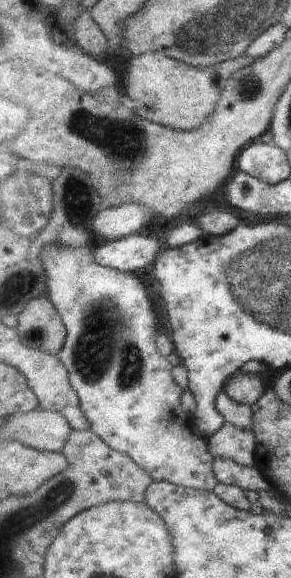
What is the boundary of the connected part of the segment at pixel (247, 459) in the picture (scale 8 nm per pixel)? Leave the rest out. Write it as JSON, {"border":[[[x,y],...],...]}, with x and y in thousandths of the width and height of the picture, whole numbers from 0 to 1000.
{"border":[[[780,730],[770,740],[718,761],[739,791],[784,791],[835,804],[880,806],[887,763],[869,740],[842,742]]]}

